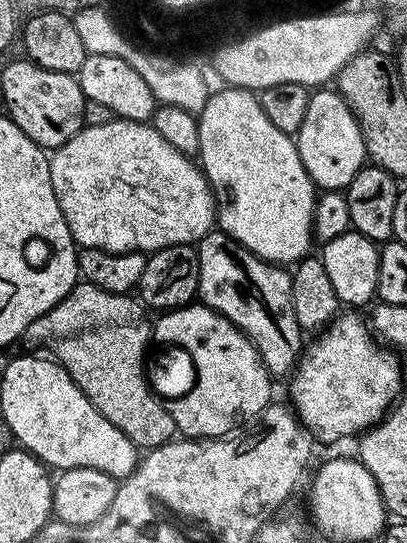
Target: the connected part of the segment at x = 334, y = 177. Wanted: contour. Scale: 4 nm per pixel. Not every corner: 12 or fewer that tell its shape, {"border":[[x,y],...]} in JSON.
{"border":[[335,88],[312,93],[293,141],[323,192],[346,191],[368,161]]}

